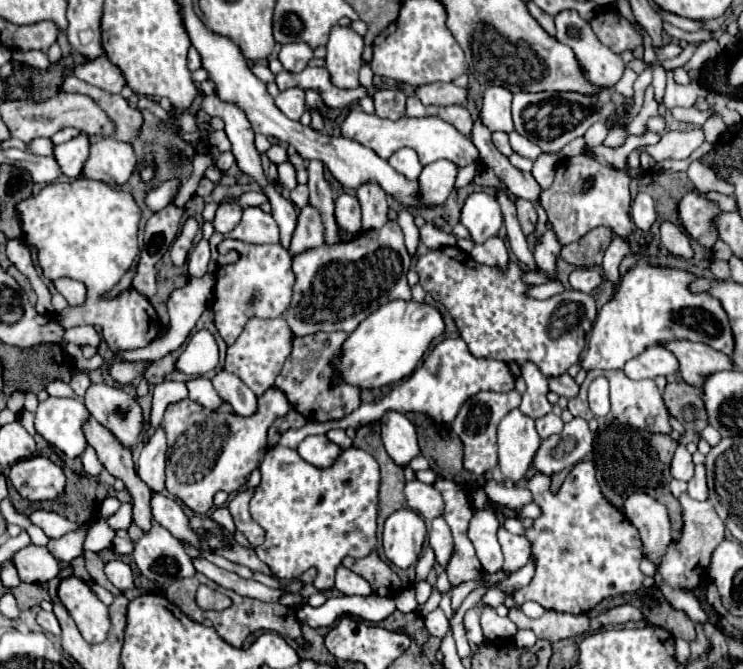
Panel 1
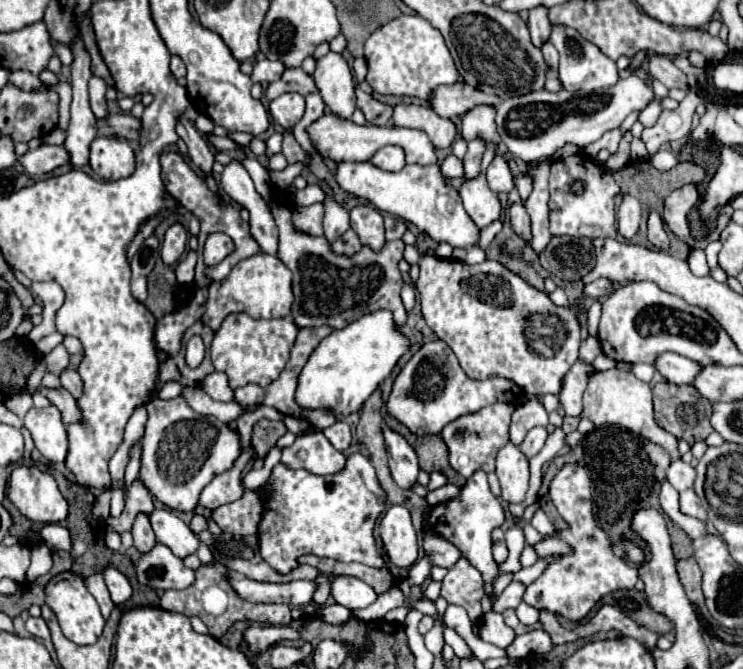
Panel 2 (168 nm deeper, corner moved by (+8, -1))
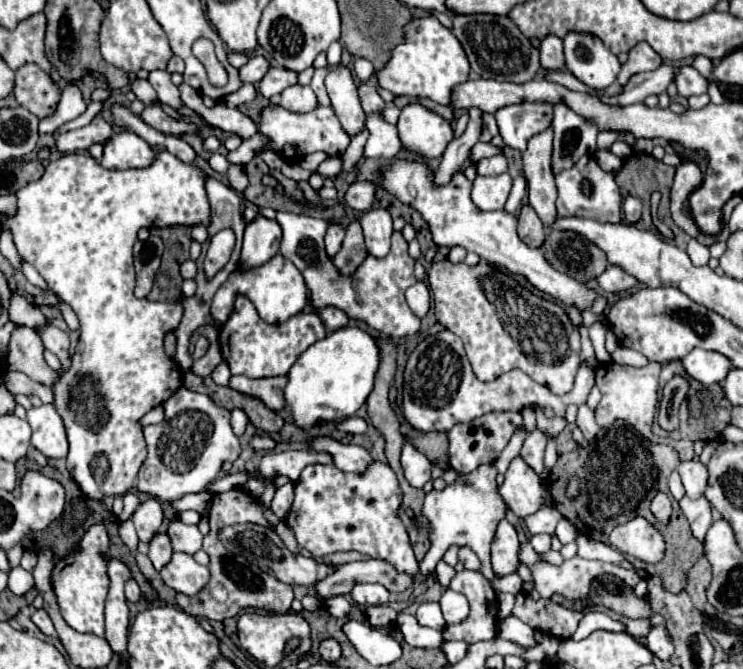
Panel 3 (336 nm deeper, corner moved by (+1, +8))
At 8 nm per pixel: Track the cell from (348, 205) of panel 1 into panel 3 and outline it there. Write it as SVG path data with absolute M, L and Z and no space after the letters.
M332 223L326 233L326 251L330 257L334 257L342 245L344 239L344 227L340 223Z

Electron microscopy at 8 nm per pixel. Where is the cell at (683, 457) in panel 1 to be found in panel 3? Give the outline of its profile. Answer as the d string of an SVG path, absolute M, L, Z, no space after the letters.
M696 459L682 461L680 467L678 467L678 473L682 477L686 495L690 499L696 499L696 497L700 497L704 493L706 481L708 481L708 471L706 471L706 467L700 461L696 461Z

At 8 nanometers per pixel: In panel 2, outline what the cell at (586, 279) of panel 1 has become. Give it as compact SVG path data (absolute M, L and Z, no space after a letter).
M599 278L595 282L591 282L587 288L585 288L585 296L593 298L593 300L599 300L603 298L605 294L609 294L613 288L613 282L609 278Z

